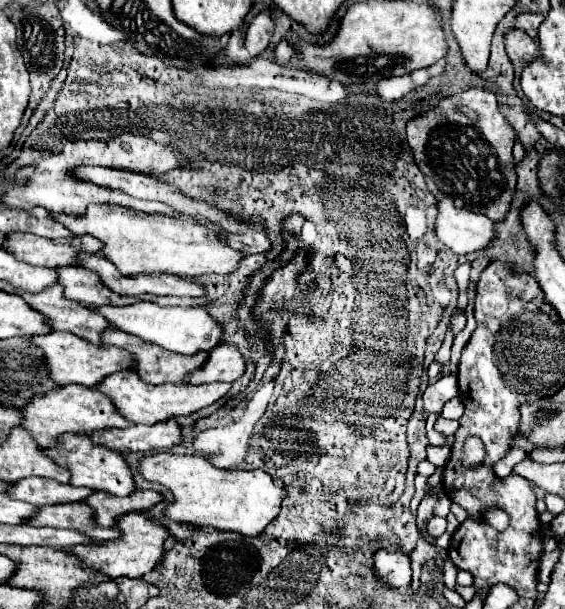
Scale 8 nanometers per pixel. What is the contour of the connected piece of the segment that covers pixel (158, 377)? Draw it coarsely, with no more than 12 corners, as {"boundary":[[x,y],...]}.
{"boundary":[[107,328],[103,344],[133,352],[131,370],[149,384],[181,384],[203,366],[205,352],[169,352]]}

